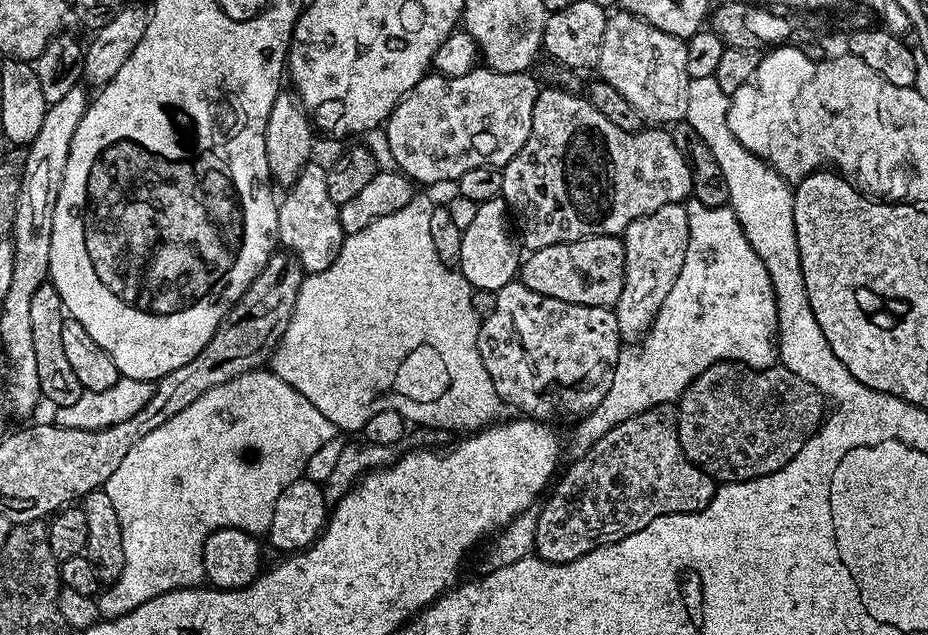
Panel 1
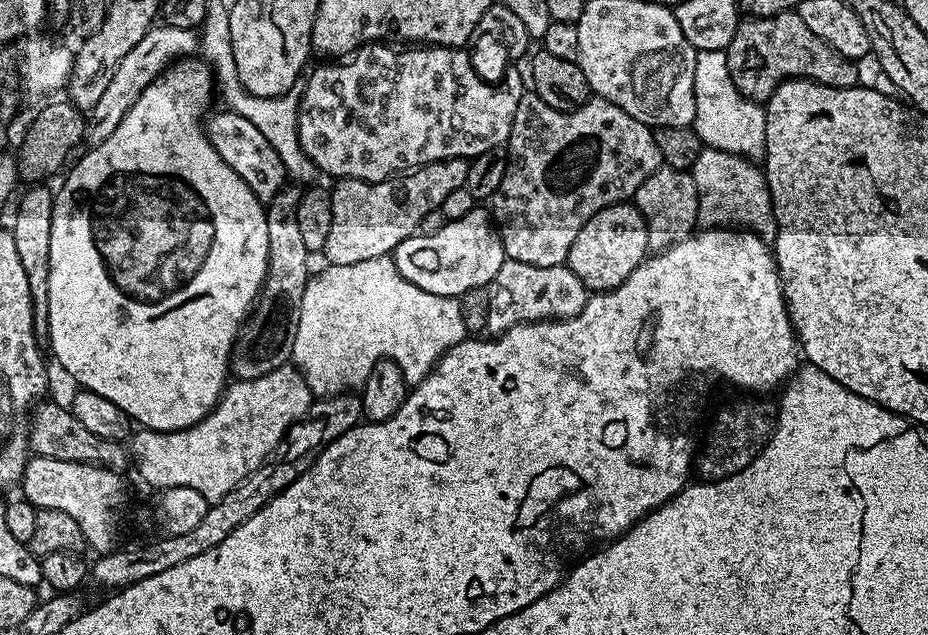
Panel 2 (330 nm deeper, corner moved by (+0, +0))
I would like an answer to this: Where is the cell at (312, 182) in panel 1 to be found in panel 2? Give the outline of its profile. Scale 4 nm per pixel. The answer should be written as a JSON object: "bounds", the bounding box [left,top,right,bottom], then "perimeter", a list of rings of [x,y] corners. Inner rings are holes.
{"bounds":[207,111,286,202],"perimeter":[[[221,111],[214,113],[213,116],[211,113],[207,117],[208,140],[214,146],[214,150],[218,150],[222,162],[231,166],[234,174],[238,174],[238,178],[242,178],[242,182],[246,182],[246,186],[250,186],[252,193],[261,202],[273,200],[286,184],[286,173],[278,152],[274,150],[274,147],[266,140],[265,135],[258,130],[257,126],[254,126],[253,122],[247,121],[236,112]]]}

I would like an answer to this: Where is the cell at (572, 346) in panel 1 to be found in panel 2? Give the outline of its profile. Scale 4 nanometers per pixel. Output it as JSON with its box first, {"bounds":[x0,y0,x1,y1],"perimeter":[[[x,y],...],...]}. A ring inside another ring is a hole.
{"bounds":[487,259,590,332],"perimeter":[[[505,259],[502,270],[492,279],[490,322],[487,331],[504,332],[516,324],[530,324],[538,320],[563,322],[579,316],[590,295],[584,283],[564,264],[558,266],[530,266],[526,262]]]}

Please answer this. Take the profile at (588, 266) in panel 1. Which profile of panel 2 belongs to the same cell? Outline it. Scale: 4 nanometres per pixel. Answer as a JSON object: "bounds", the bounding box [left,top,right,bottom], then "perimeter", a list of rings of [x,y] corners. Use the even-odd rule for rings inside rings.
{"bounds":[566,203,649,293],"perimeter":[[[635,203],[611,204],[598,210],[598,214],[578,230],[578,238],[574,238],[574,246],[570,246],[566,266],[578,274],[589,293],[609,292],[635,276],[649,252],[646,222]]]}

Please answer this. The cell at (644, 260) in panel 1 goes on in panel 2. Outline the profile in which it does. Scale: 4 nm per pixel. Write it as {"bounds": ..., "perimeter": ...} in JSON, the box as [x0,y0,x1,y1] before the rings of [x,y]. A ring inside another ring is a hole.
{"bounds":[634,166,698,254],"perimeter":[[[661,166],[654,174],[650,174],[650,178],[646,178],[646,182],[642,182],[642,186],[638,186],[634,203],[646,222],[648,247],[653,253],[659,254],[671,244],[693,235],[697,227],[698,190],[691,171]]]}

